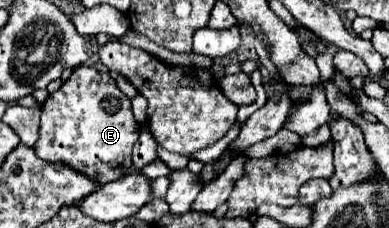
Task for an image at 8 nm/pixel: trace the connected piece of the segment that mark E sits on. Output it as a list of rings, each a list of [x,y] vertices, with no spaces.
[[[79,65],[61,89],[51,93],[43,103],[35,153],[43,161],[71,165],[103,185],[129,173],[131,151],[137,139],[139,125],[131,113],[131,101],[115,85],[115,79],[95,67]]]

